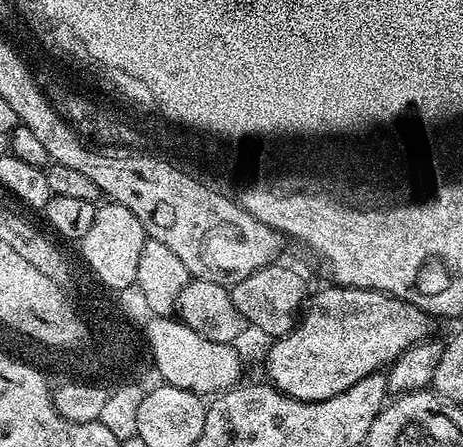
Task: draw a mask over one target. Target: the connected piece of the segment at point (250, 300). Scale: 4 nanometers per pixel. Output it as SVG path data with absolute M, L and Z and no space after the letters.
M272 264L253 272L251 276L245 276L237 285L230 287L233 304L240 313L242 321L249 327L256 326L263 334L268 334L268 339L274 340L288 334L294 328L301 311L305 306L305 299L308 297L307 286L303 283L303 278L291 266L279 266Z

